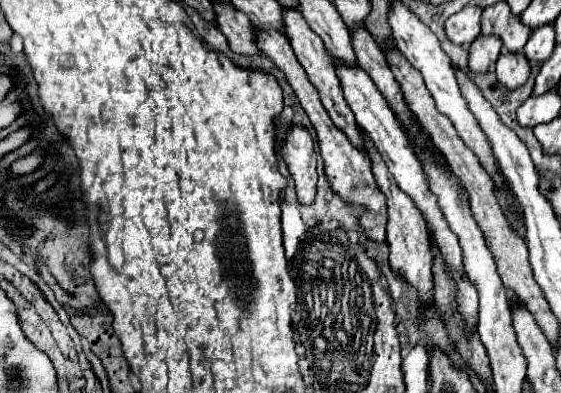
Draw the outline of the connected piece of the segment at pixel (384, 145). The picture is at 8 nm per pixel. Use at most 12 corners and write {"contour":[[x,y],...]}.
{"contour":[[334,60],[344,98],[410,194],[458,284],[458,310],[472,334],[478,290],[422,166],[388,102],[360,68]]}

